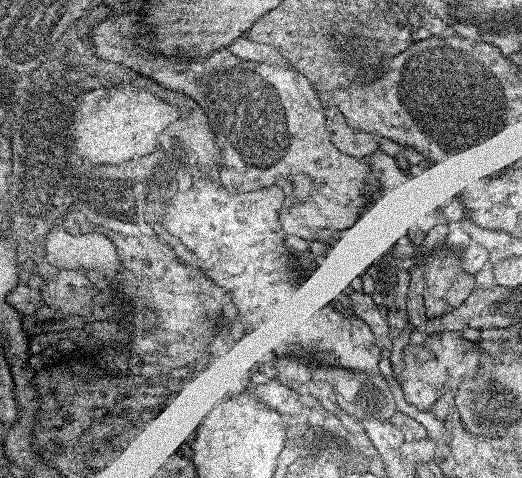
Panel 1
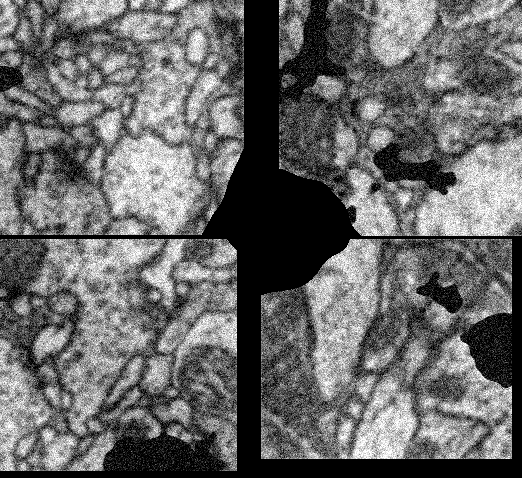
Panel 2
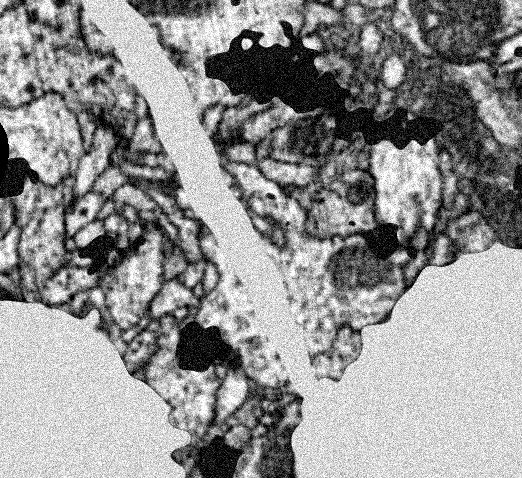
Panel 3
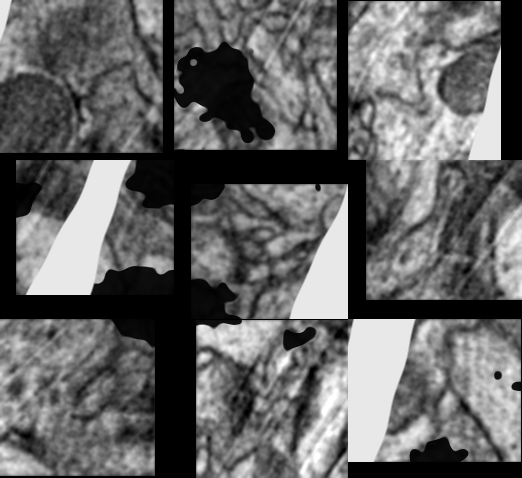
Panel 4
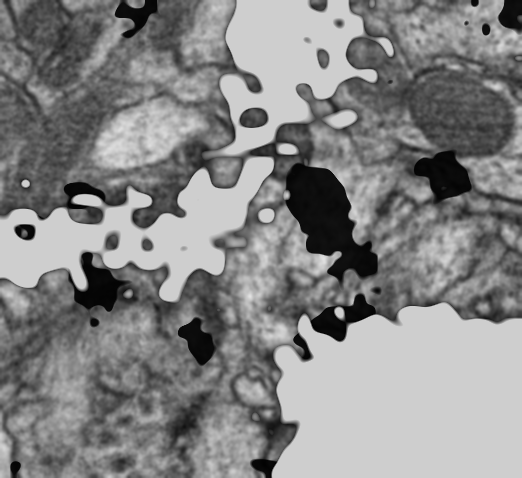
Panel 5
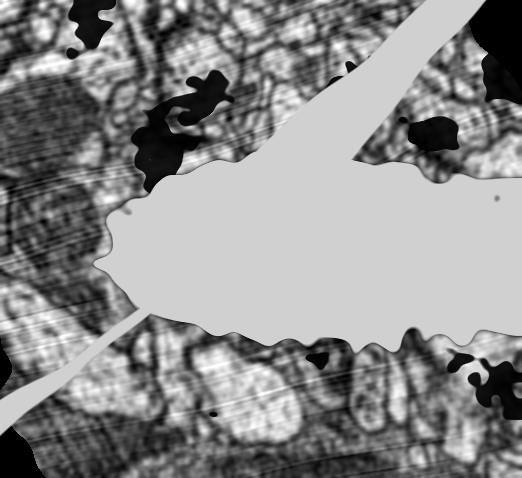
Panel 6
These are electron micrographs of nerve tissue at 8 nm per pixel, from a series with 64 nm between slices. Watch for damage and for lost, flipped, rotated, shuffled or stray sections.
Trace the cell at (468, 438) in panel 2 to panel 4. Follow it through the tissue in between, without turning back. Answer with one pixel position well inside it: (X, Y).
(468, 19)

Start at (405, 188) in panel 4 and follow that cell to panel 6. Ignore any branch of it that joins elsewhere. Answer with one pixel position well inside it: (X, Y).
(419, 426)

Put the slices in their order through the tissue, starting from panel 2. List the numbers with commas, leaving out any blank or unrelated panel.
2, 3, 6, 5, 4, 1

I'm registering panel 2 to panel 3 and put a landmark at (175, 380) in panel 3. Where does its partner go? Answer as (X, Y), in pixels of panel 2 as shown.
(93, 370)

